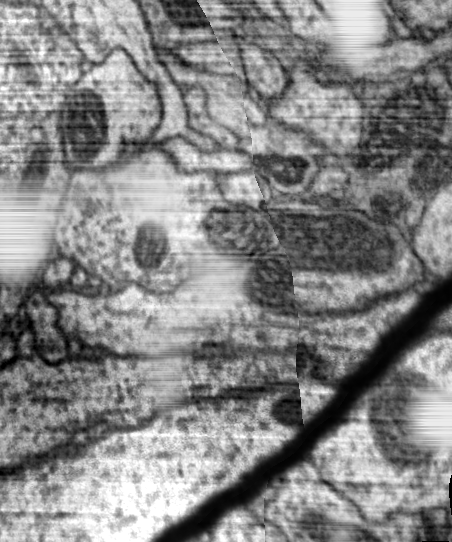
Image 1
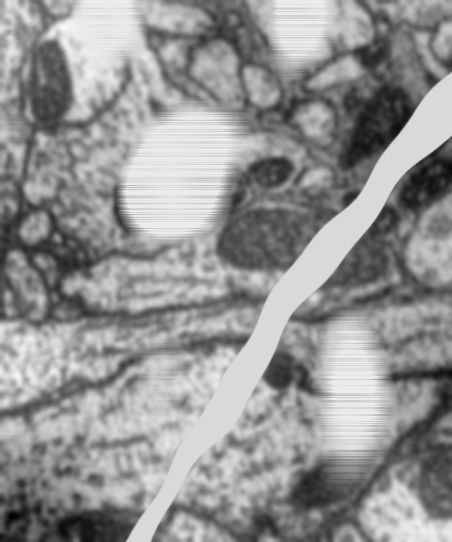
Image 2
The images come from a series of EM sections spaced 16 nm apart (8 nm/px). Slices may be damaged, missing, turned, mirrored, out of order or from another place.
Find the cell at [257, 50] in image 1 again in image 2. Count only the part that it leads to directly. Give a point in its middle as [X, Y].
[264, 93]

